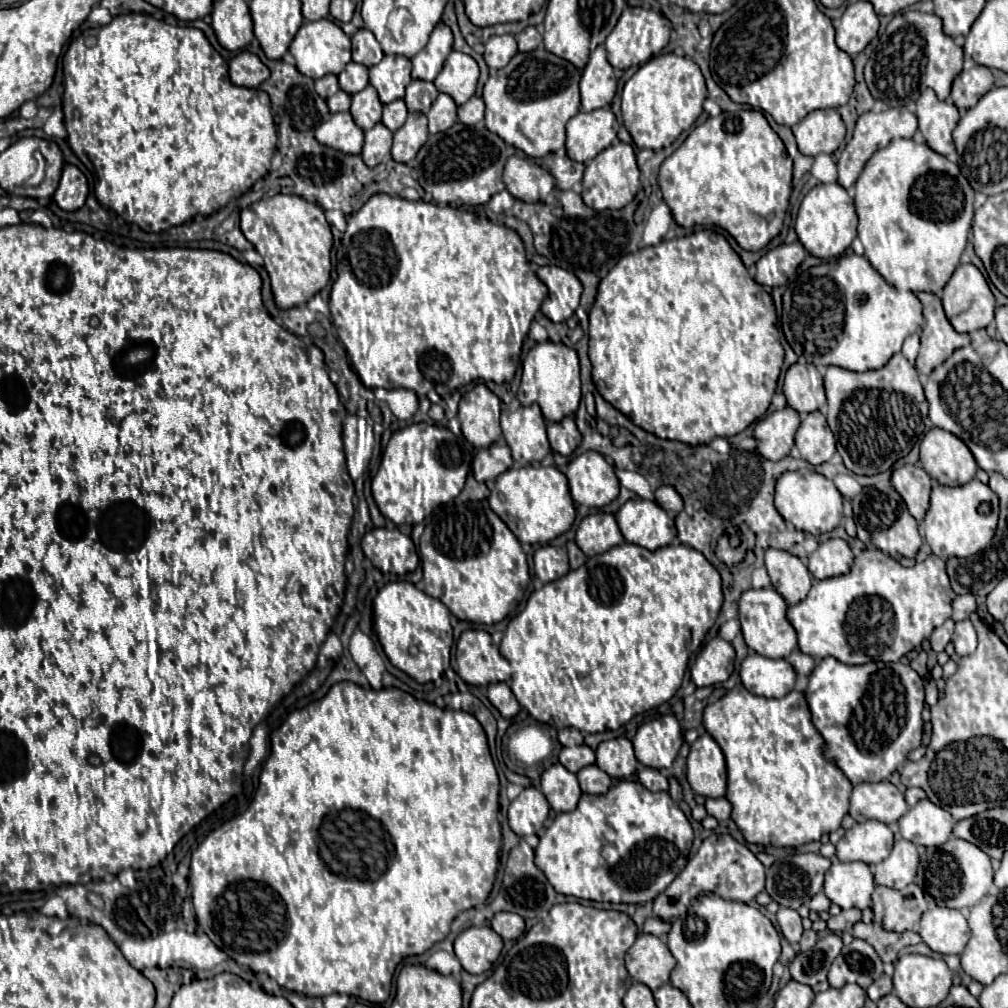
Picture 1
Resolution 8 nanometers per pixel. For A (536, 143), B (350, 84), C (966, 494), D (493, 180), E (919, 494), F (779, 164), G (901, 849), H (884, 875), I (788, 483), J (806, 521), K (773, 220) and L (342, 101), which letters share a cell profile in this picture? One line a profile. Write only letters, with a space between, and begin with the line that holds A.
A
B
C
D
E
F K
G H
I J
L

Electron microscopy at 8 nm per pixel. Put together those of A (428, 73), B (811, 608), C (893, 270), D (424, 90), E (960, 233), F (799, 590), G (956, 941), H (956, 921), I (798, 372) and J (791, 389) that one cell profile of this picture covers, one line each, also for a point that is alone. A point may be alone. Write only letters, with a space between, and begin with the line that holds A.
A
B
C E
D
F
G H
I J

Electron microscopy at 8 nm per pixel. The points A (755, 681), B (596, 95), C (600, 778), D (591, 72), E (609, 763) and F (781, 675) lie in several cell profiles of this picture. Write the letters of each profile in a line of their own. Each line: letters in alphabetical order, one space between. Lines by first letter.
A F
B D
C
E

